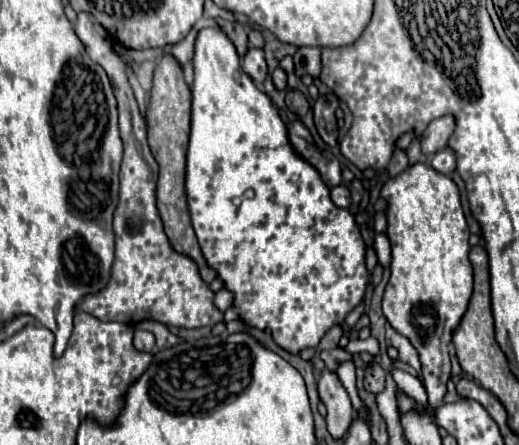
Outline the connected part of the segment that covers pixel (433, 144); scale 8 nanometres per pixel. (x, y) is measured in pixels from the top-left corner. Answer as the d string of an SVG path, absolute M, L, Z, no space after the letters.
M449 115L431 121L429 127L425 129L423 137L421 137L423 153L435 153L435 151L445 149L447 147L447 139L453 133L453 127L455 127L455 119L449 117Z

